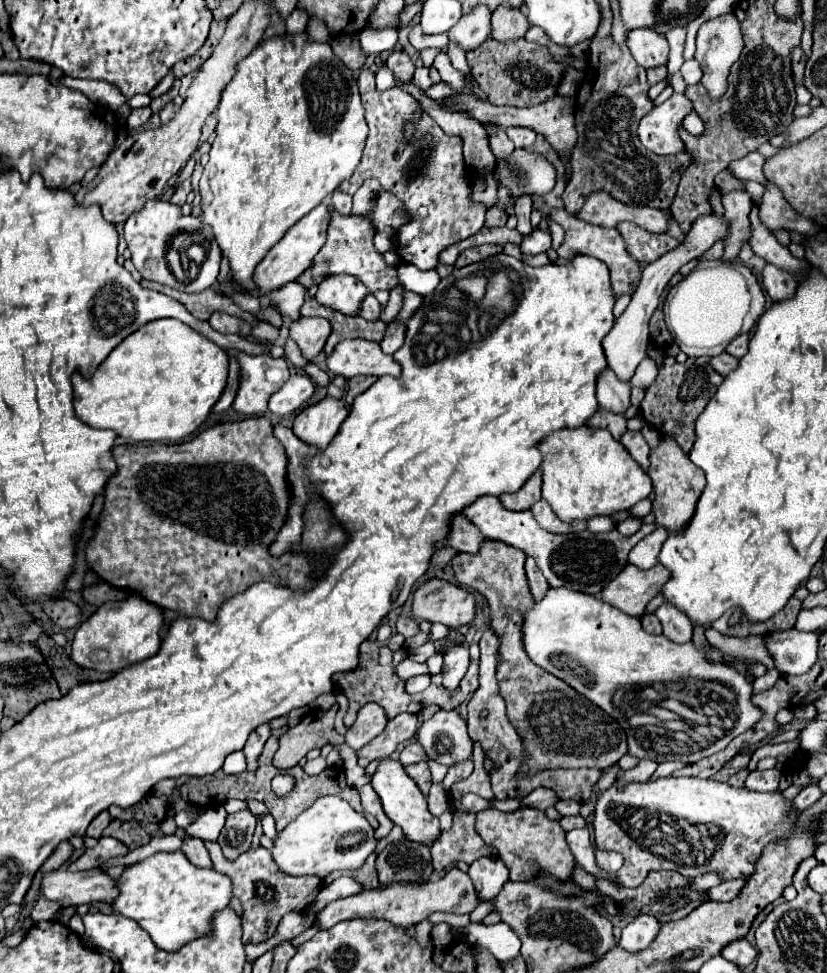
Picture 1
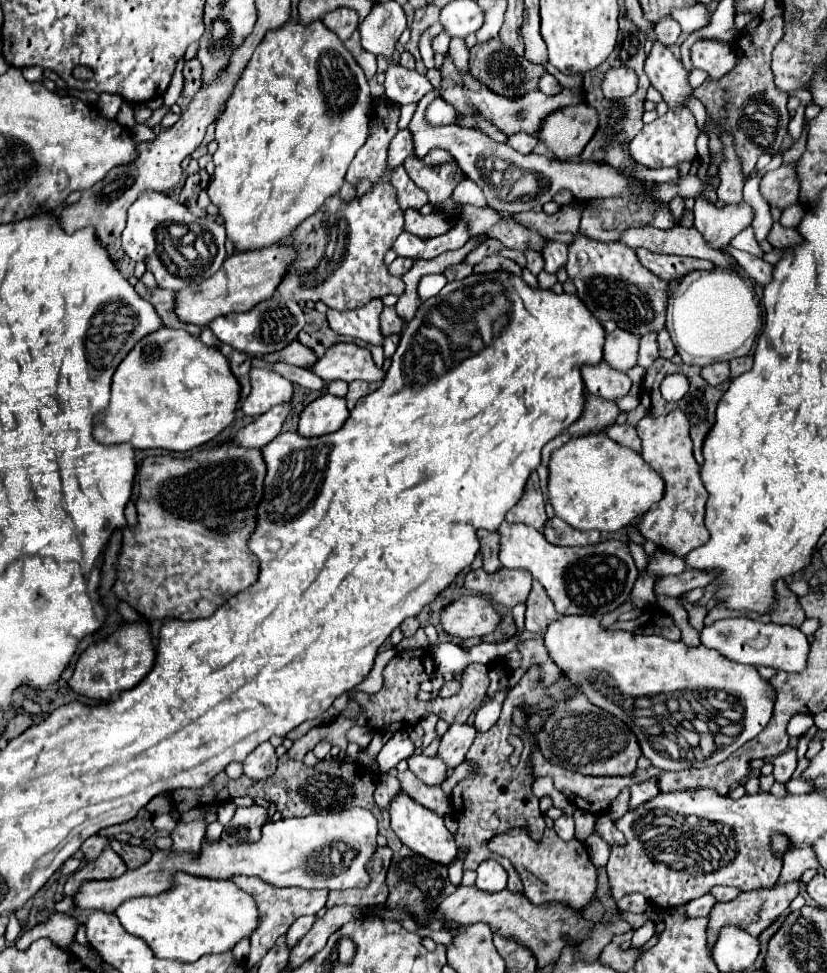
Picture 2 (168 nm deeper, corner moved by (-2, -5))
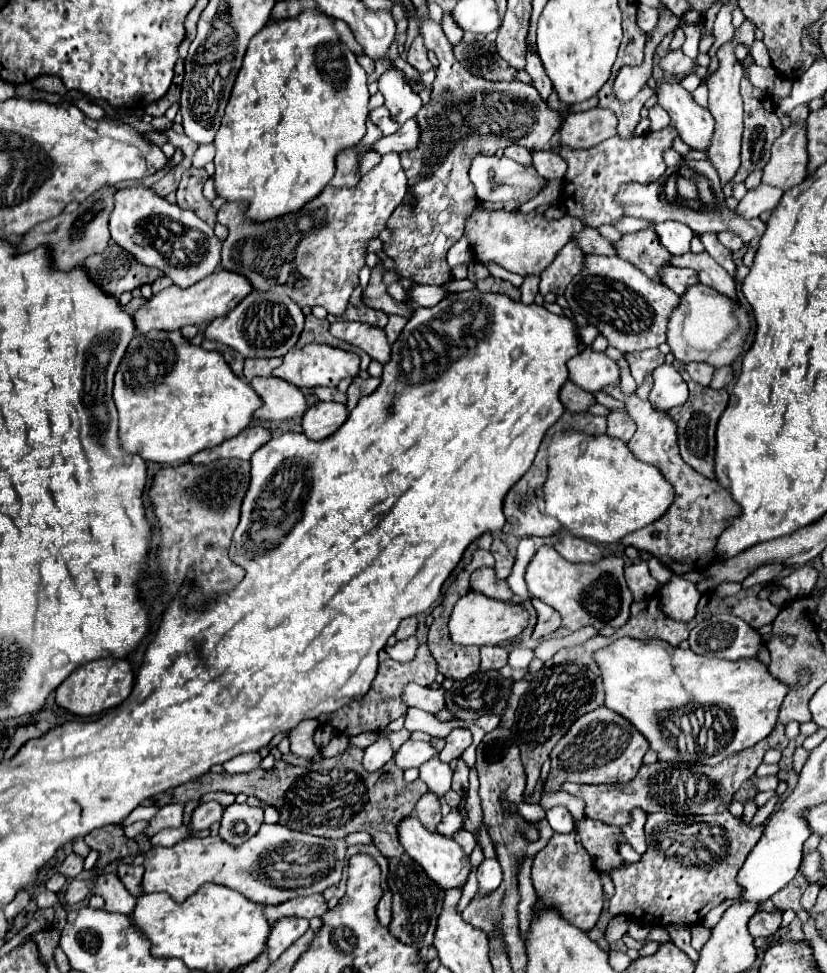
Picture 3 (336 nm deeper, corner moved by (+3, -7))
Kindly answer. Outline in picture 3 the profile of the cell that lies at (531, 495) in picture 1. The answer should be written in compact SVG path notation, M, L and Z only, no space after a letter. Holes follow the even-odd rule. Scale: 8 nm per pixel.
M547 439L543 441L543 445L541 445L533 465L529 467L529 471L507 493L505 505L503 505L503 511L505 511L505 517L507 517L507 525L503 529L505 533L517 535L517 537L525 537L525 535L529 535L529 537L545 537L545 535L553 535L553 533L557 533L561 529L557 519L553 519L553 517L549 517L547 513L541 511L541 499L535 495L535 489L545 483L545 475L547 475L545 453L547 453Z

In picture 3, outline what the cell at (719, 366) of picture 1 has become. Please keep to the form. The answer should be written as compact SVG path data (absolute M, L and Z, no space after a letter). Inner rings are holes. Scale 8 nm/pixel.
M689 363L687 365L687 373L689 377L699 383L699 385L709 385L715 373L715 367L709 367L707 363Z

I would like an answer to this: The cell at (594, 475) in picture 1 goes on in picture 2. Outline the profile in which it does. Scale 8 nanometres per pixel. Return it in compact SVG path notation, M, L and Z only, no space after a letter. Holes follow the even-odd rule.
M596 433L596 435L574 437L552 453L548 493L554 513L574 529L580 531L596 529L596 531L614 533L630 525L634 519L642 517L654 503L658 503L664 497L664 479L640 457L640 453L634 453L632 449L618 445L606 433Z

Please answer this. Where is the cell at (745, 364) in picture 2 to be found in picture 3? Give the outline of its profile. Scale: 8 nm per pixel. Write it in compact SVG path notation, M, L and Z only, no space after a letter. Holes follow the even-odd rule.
M727 365L727 367L721 367L721 369L715 371L713 381L711 381L711 387L713 387L713 389L723 389L723 387L727 387L733 379L735 379L733 367L729 367L729 365Z

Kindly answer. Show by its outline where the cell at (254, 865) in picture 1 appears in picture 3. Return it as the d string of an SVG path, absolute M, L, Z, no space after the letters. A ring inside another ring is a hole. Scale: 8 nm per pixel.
M321 893L309 897L295 897L279 905L263 905L263 915L269 921L269 927L275 927L275 923L281 917L313 919L313 917L321 917L325 911L327 911L327 901L323 899Z

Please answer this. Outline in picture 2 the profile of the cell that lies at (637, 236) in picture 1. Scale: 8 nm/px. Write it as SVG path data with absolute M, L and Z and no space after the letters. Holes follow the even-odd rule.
M638 249L636 255L646 269L650 269L654 275L658 275L660 279L666 279L666 281L682 279L684 275L698 271L698 269L702 269L702 271L714 269L714 265L710 265L710 261L704 261L704 259L678 257L678 255L658 255L658 253L650 253L646 249Z

